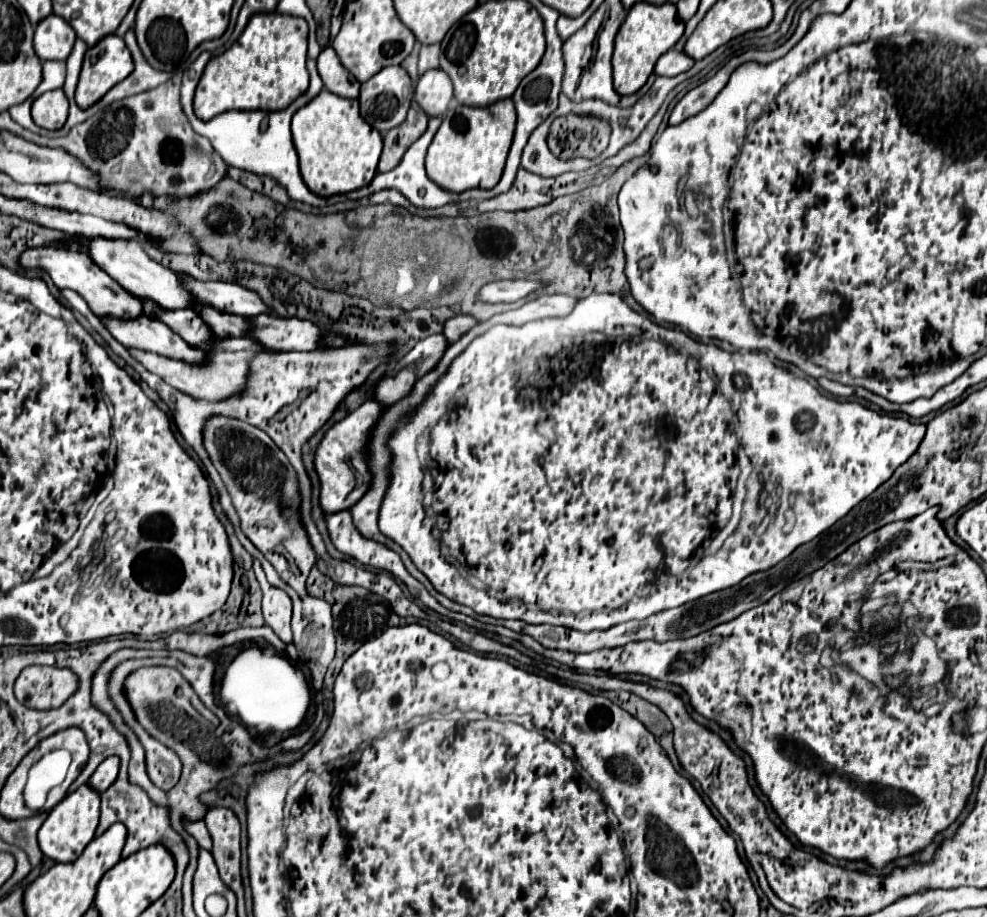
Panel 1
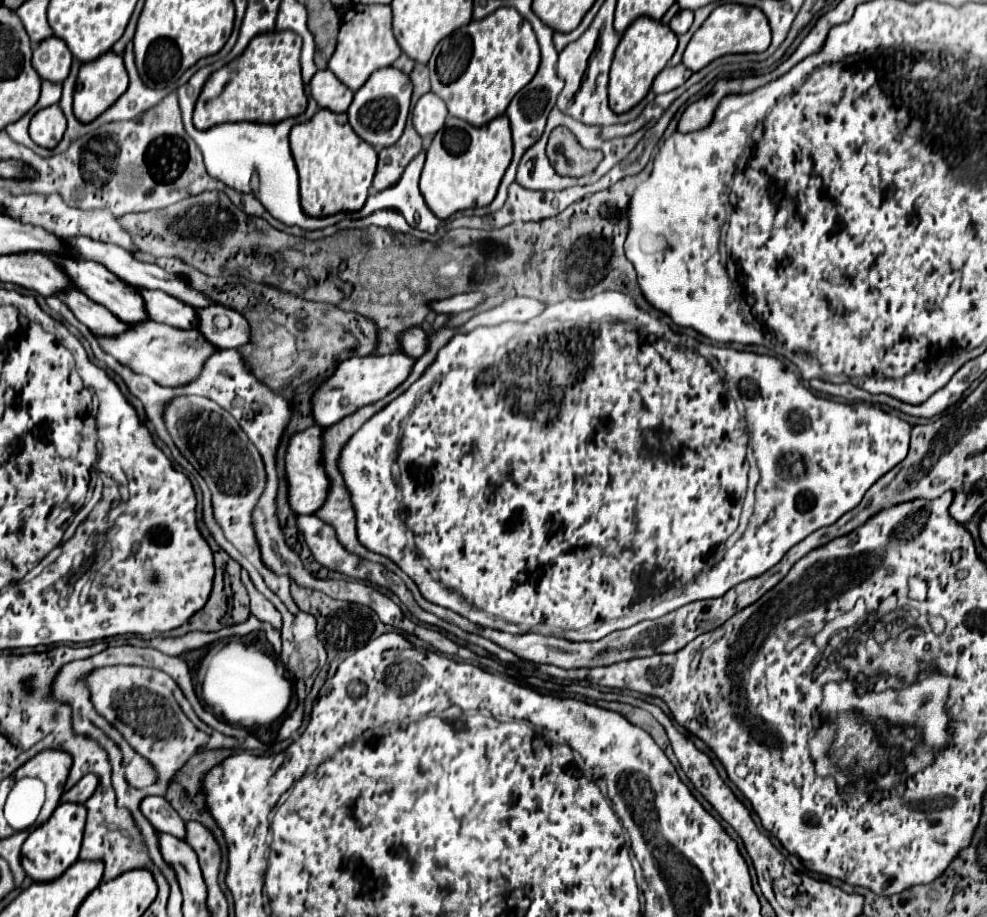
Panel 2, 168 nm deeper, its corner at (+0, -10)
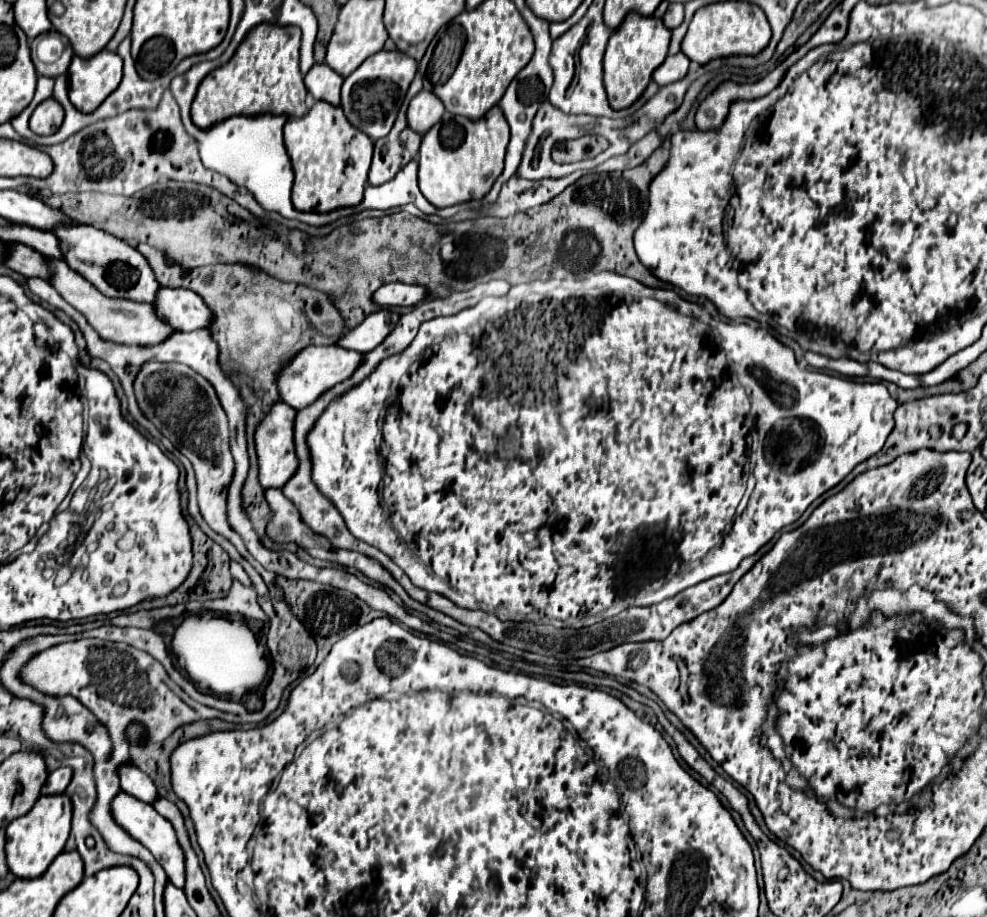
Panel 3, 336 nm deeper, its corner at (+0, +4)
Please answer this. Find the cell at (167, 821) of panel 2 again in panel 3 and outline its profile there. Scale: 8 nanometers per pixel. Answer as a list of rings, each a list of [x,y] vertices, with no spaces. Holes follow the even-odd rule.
[[[137,767],[121,769],[121,789],[149,805],[153,805],[159,799],[159,793],[157,793],[157,787],[153,785],[153,781]]]

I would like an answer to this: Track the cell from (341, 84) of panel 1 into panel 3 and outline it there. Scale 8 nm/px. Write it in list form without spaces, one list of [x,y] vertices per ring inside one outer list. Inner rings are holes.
[[[325,63],[323,65],[313,65],[311,71],[305,75],[307,91],[313,93],[315,99],[327,101],[331,105],[339,105],[343,81],[345,79]]]

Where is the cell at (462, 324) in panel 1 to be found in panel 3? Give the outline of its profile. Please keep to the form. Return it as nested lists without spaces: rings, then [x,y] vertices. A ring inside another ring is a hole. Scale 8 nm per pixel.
[[[379,309],[371,313],[359,327],[349,329],[349,333],[345,333],[345,337],[341,337],[337,345],[367,353],[369,349],[375,349],[375,345],[379,347],[385,341],[385,335],[389,335],[389,331],[397,327],[397,323],[399,323],[397,313],[389,309]]]

